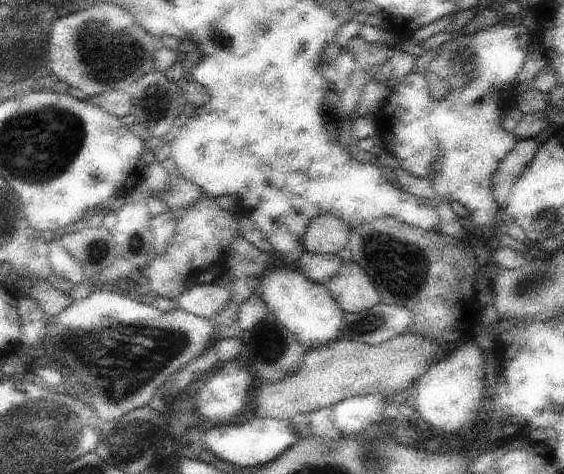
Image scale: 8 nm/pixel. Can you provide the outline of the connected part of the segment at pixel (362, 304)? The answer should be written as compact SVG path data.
M344 261L326 287L344 312L369 310L380 301L374 283L354 261Z

